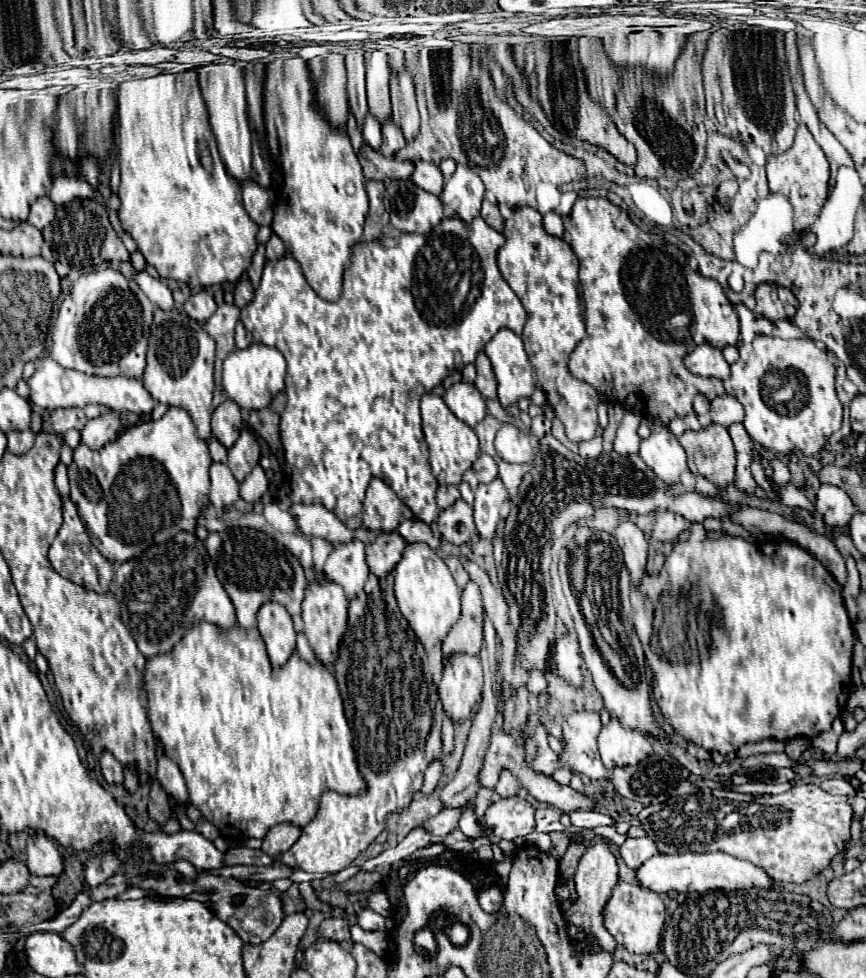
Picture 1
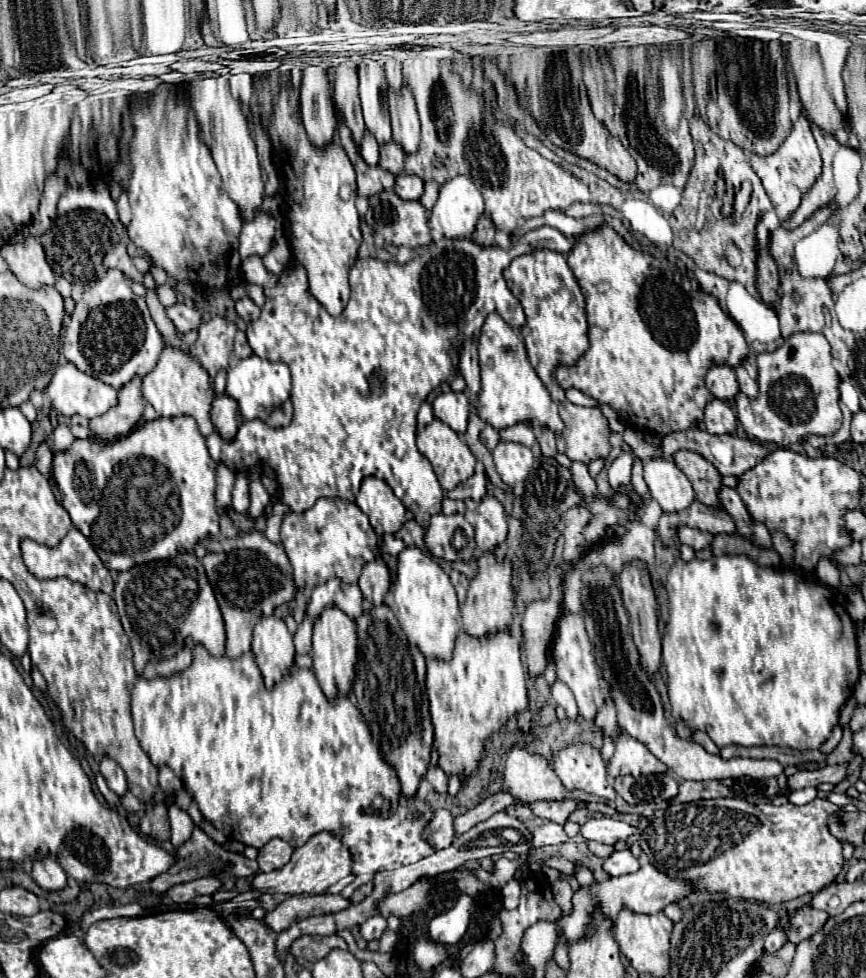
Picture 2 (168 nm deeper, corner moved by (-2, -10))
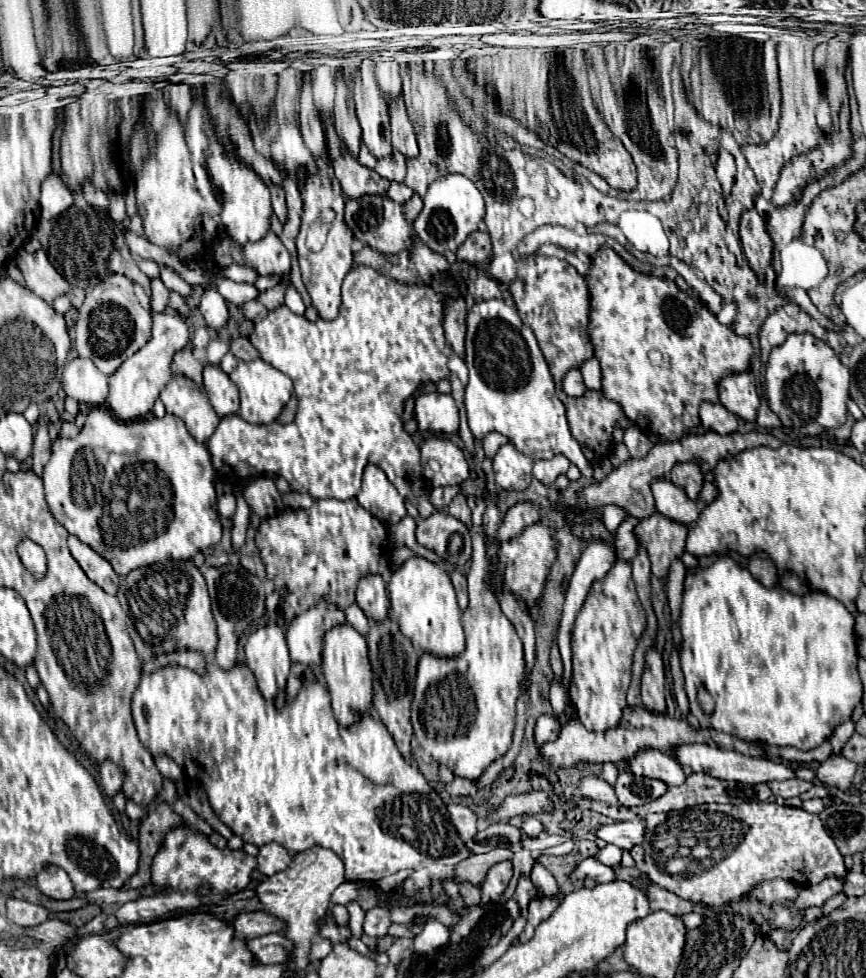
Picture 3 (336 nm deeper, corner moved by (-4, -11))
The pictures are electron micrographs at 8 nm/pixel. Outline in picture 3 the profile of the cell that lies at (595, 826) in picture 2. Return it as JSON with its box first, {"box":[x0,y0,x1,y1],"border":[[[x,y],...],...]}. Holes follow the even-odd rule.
{"box":[595,822,643,850],"border":[[[611,822],[611,824],[603,824],[595,836],[605,840],[607,844],[615,844],[621,850],[629,850],[635,844],[643,842],[643,824],[637,822]]]}

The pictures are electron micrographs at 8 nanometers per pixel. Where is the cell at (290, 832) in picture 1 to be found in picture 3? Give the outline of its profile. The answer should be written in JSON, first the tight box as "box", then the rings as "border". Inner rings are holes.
{"box":[257,842,291,876],"border":[[[269,842],[259,848],[257,864],[259,864],[261,874],[273,876],[291,864],[291,854],[285,850],[285,846],[281,846],[277,842]]]}

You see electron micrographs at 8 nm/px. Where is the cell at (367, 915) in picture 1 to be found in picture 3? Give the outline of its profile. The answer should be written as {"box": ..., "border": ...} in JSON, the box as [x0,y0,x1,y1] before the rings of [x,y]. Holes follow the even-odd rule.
{"box":[363,908,391,938],"border":[[[373,908],[365,914],[365,922],[363,922],[363,932],[367,936],[373,938],[383,938],[387,934],[391,926],[391,918],[389,918],[389,910],[385,908]]]}

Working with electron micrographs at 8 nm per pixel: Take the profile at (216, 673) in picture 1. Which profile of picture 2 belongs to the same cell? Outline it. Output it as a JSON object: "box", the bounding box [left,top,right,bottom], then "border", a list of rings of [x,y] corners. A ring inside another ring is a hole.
{"box":[131,645,435,875],"border":[[[197,645],[193,649],[193,663],[189,669],[175,673],[171,677],[163,677],[163,679],[139,677],[135,687],[133,687],[133,695],[131,695],[131,711],[133,711],[135,735],[137,735],[143,751],[153,761],[153,765],[171,767],[175,771],[175,775],[183,781],[183,785],[189,791],[189,795],[193,797],[193,801],[197,801],[203,817],[209,823],[213,823],[219,831],[223,831],[229,839],[237,839],[243,845],[251,845],[251,847],[261,849],[267,841],[279,837],[279,839],[287,841],[291,847],[301,847],[307,843],[309,837],[313,837],[321,831],[327,831],[327,833],[339,837],[343,841],[343,847],[347,847],[351,851],[351,855],[353,855],[351,873],[353,875],[397,869],[397,867],[415,863],[415,861],[419,861],[419,859],[423,859],[435,851],[435,847],[423,837],[423,829],[433,819],[433,809],[429,807],[429,803],[419,799],[419,797],[409,797],[407,799],[407,813],[403,811],[403,821],[401,821],[401,813],[399,813],[401,785],[399,785],[399,779],[395,775],[395,769],[383,759],[383,751],[381,751],[379,743],[373,739],[367,721],[363,719],[361,711],[357,709],[357,705],[349,697],[339,695],[335,701],[327,701],[327,697],[323,695],[319,681],[311,669],[297,669],[293,665],[291,671],[288,671],[284,676],[281,685],[277,685],[275,689],[267,689],[263,685],[263,677],[259,673],[259,667],[255,665],[253,653],[245,653],[243,657],[239,657],[235,661],[227,661],[227,657],[211,657],[207,653],[207,649]],[[391,797],[395,799],[395,817],[391,817]]]}

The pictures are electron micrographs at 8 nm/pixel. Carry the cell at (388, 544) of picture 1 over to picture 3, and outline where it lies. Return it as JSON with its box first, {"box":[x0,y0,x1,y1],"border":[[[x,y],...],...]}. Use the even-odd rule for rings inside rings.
{"box":[357,574,389,620],"border":[[[367,574],[357,586],[357,604],[371,620],[385,620],[389,614],[387,584],[379,574]]]}

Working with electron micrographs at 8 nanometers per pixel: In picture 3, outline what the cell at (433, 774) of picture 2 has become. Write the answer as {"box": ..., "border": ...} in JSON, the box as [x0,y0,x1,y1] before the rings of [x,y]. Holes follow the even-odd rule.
{"box":[445,778,477,798],"border":[[[455,778],[451,784],[445,784],[445,790],[457,798],[457,796],[475,796],[477,794],[477,784],[465,778]]]}

